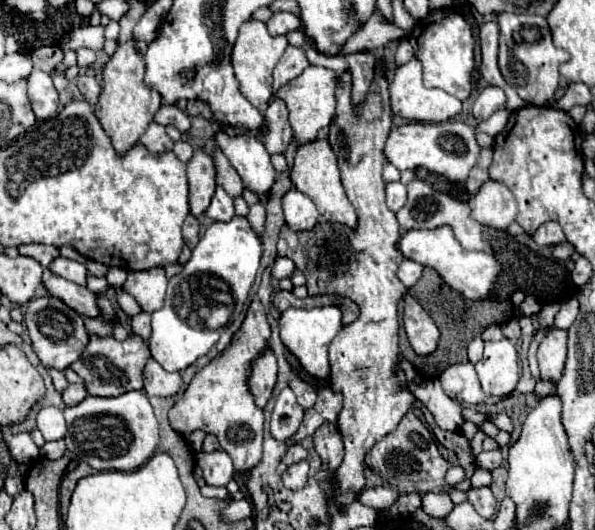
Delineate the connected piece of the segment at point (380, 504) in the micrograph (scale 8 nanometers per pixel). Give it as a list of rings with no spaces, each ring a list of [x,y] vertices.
[[[376,486],[374,492],[362,492],[360,494],[360,502],[364,506],[370,506],[374,510],[384,510],[388,508],[390,504],[394,504],[398,498],[398,492],[392,490],[392,488],[386,488],[386,486]]]

